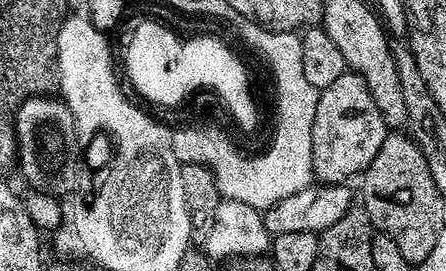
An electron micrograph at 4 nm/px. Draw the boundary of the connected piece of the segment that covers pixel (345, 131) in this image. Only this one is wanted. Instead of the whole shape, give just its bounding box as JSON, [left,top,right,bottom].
[312,71,389,185]

